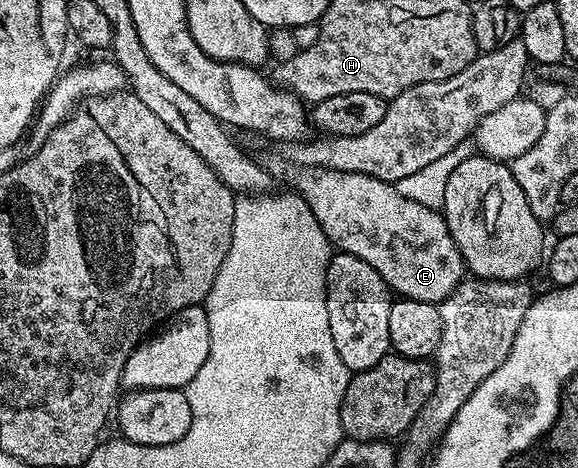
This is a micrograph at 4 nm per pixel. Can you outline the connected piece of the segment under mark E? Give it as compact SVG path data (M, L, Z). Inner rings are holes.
M281 158L267 162L269 173L277 180L285 174L293 185L290 187L305 199L315 220L319 220L330 243L340 253L367 260L394 295L440 304L466 277L465 261L441 210L415 204L407 194L399 193L394 183L375 176L287 165L286 159Z

